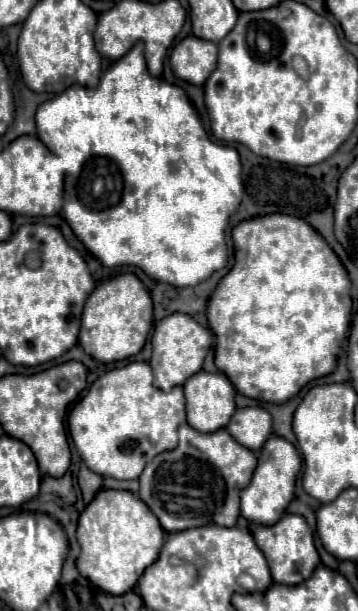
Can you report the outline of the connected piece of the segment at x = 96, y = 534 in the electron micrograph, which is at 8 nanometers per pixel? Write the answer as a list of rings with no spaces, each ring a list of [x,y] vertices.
[[[102,489],[80,517],[78,543],[82,553],[76,565],[82,577],[110,595],[122,595],[132,591],[144,569],[158,559],[164,543],[164,529],[154,513],[150,513],[150,507],[134,493]]]

